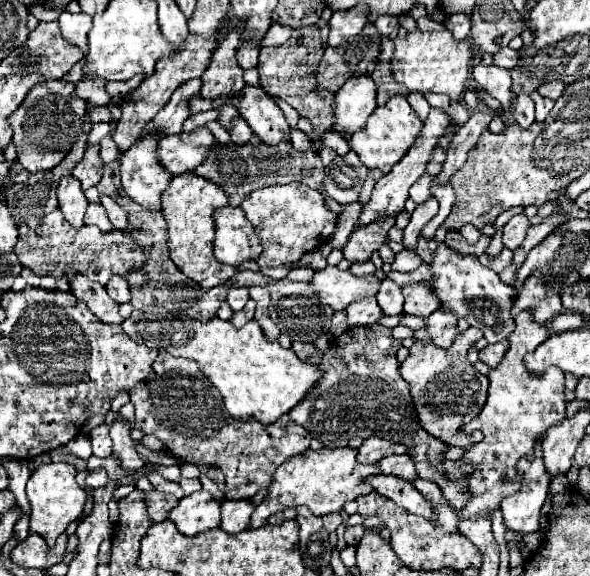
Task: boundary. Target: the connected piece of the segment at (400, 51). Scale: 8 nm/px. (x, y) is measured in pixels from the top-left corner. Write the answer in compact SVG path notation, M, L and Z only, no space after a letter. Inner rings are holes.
M448 29L444 31L410 31L406 37L394 39L394 55L390 59L392 67L392 79L400 81L408 93L444 93L452 101L460 101L466 79L468 79L468 65L474 57L474 51L468 41L454 43L452 33Z

